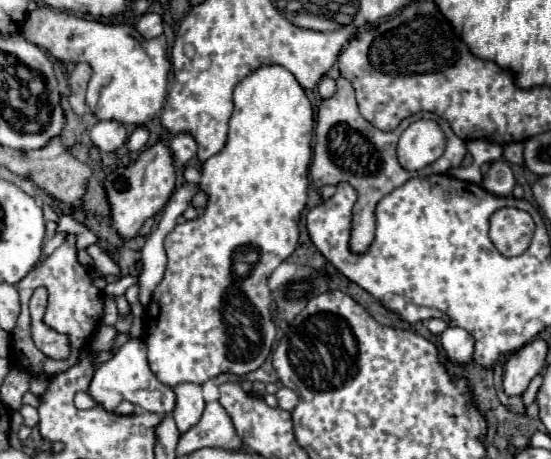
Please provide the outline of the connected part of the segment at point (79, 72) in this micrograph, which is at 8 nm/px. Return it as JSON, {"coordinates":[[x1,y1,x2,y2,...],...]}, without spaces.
{"coordinates":[[78,63,74,65,74,69,68,73,68,85,70,85,70,107,74,113,84,115,86,103,84,103,84,95,86,95,86,83,92,75,92,69,88,63]]}

